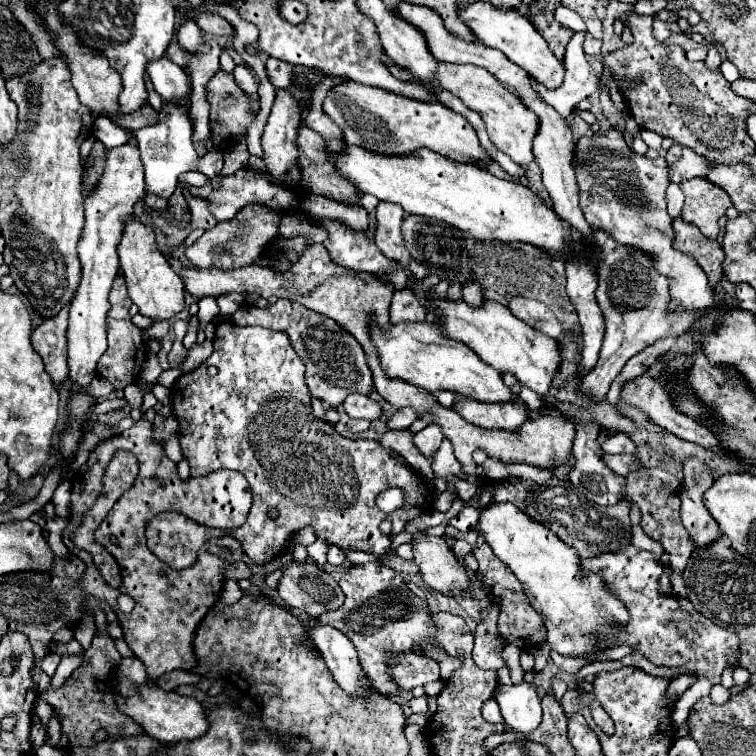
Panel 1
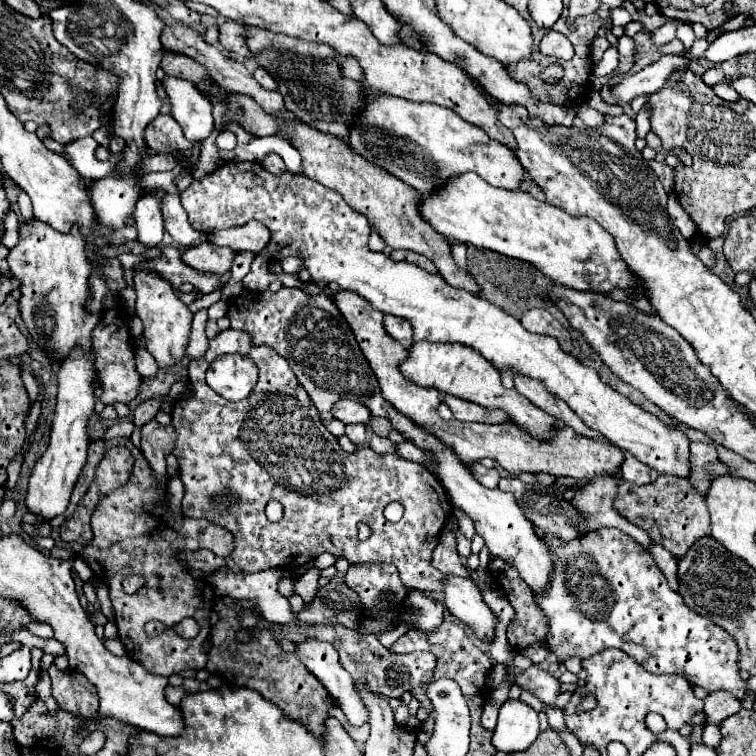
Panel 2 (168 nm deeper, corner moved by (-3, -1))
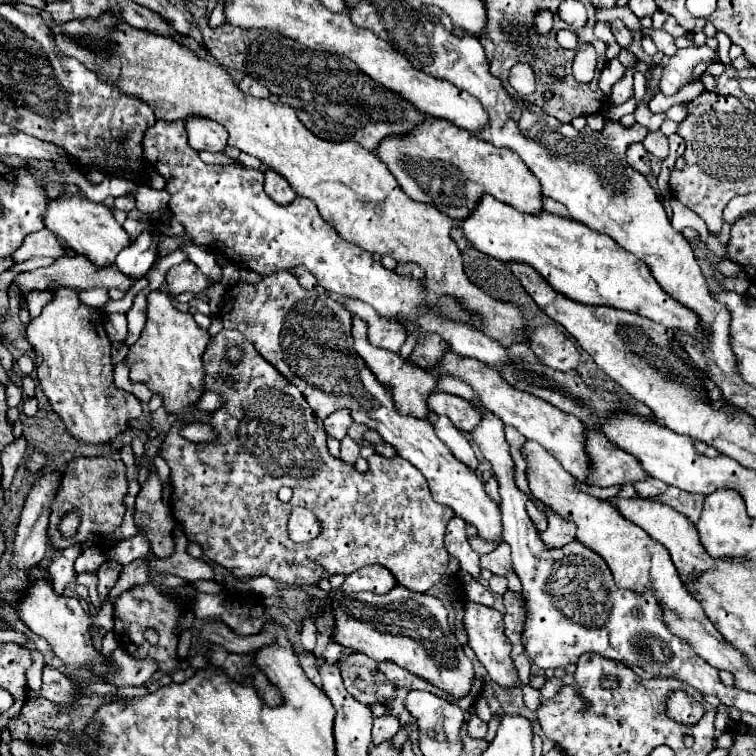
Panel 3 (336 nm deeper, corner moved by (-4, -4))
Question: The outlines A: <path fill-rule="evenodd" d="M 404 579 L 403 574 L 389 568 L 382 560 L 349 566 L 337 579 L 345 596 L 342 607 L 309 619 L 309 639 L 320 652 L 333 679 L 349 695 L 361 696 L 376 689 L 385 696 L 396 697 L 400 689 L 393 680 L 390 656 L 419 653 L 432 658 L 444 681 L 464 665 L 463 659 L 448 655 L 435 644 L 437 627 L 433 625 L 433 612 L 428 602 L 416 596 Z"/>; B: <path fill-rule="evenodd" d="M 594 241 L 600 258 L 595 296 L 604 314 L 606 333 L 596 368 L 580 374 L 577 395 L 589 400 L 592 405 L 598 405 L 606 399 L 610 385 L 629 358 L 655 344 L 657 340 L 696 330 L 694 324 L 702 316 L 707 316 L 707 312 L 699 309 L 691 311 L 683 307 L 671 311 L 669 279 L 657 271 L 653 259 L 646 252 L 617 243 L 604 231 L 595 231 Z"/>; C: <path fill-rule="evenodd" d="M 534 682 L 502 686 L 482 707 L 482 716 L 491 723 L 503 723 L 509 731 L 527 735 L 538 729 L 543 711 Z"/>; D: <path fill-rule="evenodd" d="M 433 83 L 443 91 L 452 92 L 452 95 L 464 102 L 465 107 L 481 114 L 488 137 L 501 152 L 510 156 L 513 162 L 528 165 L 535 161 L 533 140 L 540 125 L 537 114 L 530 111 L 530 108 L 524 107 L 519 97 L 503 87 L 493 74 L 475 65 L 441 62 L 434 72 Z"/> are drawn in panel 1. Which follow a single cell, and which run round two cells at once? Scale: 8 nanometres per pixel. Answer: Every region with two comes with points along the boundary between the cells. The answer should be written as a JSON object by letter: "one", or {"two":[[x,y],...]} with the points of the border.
{"A":{"two":[[318,618],[335,627],[348,638],[355,648],[362,670],[373,688]]},"B":"one","C":{"two":[[493,696],[499,710],[504,723]]},"D":"one"}

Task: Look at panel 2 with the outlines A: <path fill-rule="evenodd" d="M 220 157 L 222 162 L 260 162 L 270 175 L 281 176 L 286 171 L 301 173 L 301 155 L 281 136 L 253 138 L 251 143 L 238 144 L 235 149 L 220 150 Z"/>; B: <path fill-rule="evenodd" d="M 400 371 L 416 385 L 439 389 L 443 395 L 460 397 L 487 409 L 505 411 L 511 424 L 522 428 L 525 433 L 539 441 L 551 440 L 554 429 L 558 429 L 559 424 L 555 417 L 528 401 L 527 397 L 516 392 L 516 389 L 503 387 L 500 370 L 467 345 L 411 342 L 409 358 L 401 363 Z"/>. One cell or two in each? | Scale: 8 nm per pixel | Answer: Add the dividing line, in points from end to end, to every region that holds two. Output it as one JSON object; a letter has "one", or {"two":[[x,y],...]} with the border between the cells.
{"A":{"two":[[260,162],[268,153],[274,153],[282,160],[286,170]]},"B":"one"}

